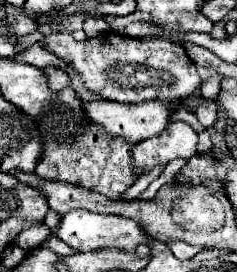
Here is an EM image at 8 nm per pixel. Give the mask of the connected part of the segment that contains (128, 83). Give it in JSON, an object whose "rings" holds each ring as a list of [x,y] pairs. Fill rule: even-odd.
{"rings":[[[105,32],[95,38],[87,38],[77,42],[71,34],[51,34],[43,40],[45,50],[63,58],[69,66],[83,74],[85,86],[103,96],[105,100],[125,102],[125,104],[141,104],[149,100],[161,102],[183,102],[193,96],[201,86],[199,72],[195,64],[189,60],[183,46],[173,44],[163,38],[137,40],[137,38],[121,38],[119,34]]]}

